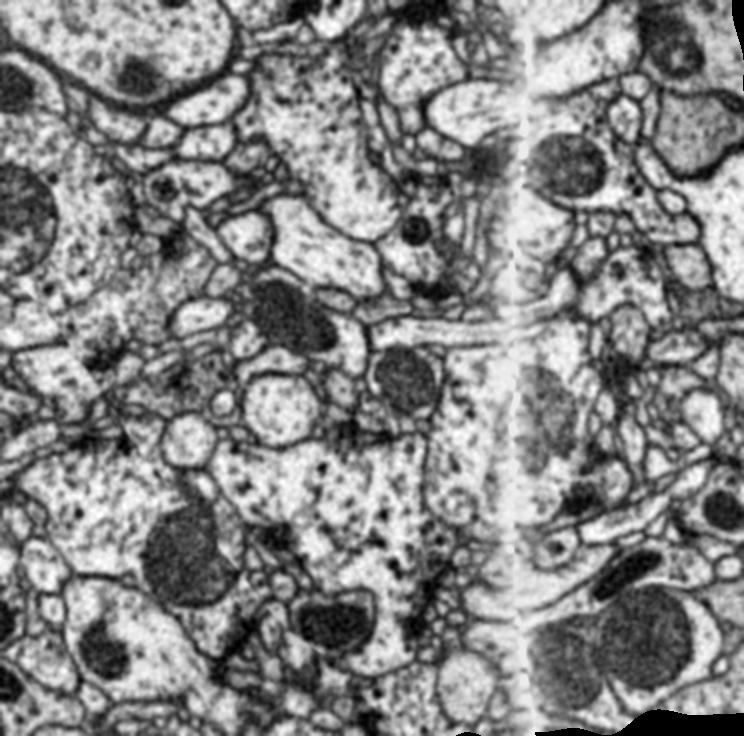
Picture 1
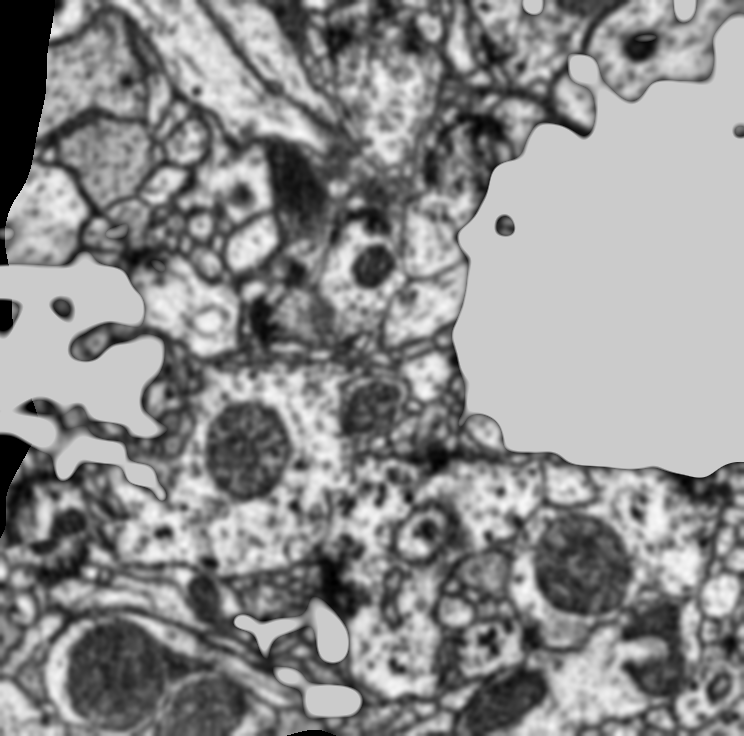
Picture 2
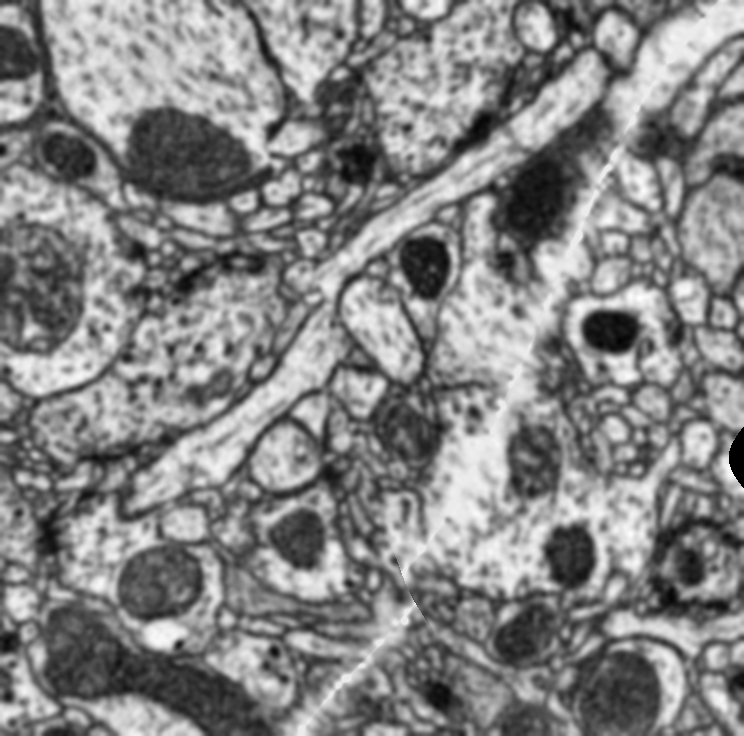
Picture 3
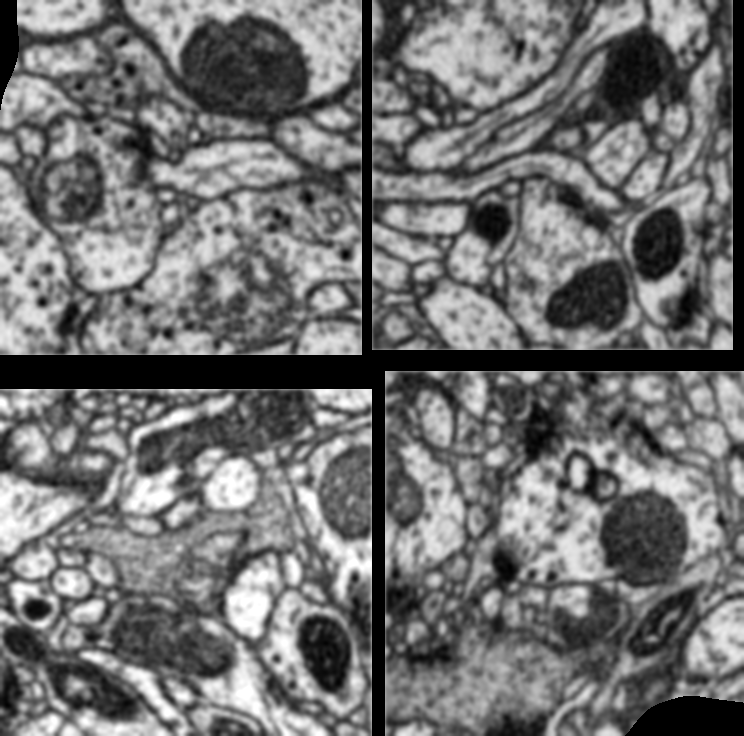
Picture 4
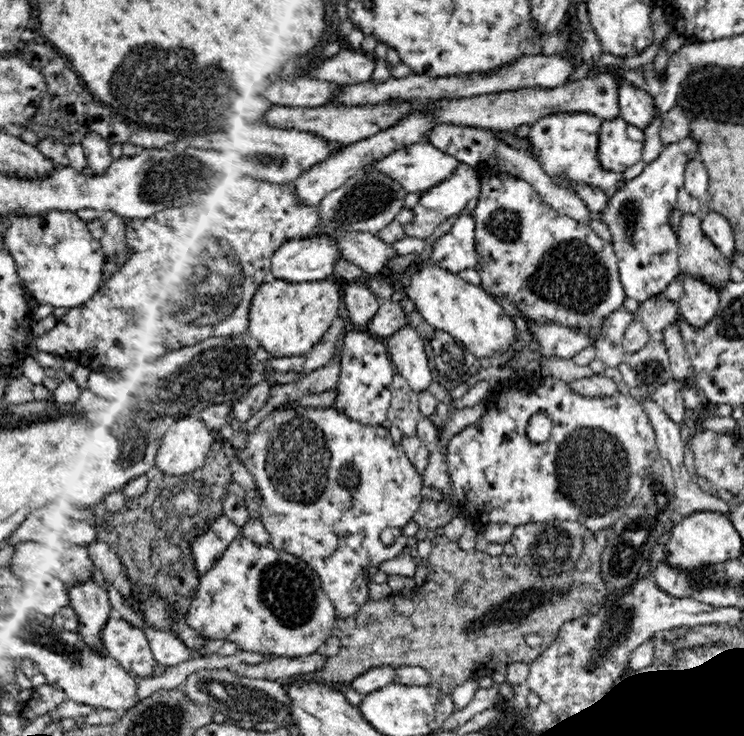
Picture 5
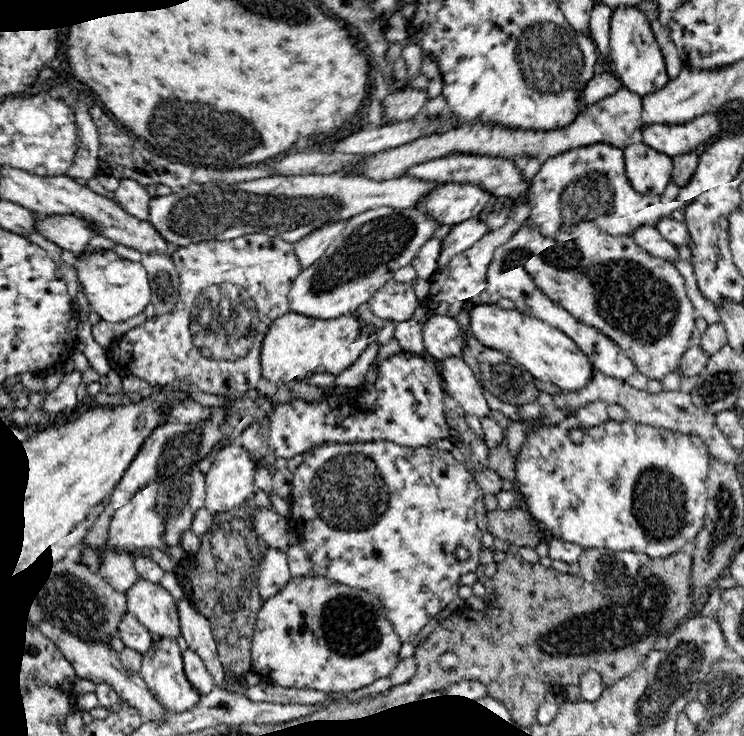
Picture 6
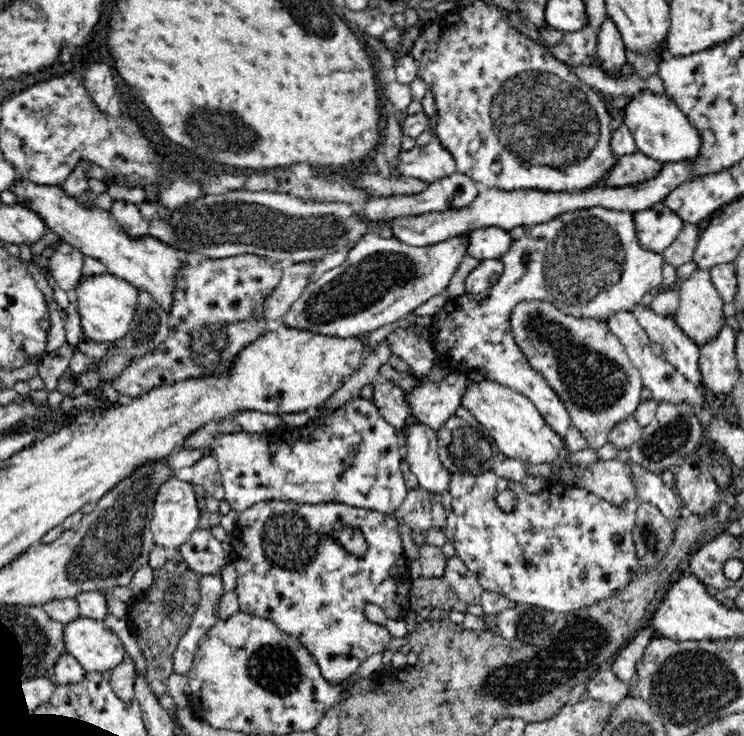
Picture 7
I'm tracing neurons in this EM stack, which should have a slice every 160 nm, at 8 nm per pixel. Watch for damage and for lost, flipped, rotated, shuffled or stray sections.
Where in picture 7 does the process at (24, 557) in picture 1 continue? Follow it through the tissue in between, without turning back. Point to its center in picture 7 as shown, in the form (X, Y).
(96, 647)

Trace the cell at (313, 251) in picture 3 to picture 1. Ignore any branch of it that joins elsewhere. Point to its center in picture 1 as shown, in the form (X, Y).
(249, 235)

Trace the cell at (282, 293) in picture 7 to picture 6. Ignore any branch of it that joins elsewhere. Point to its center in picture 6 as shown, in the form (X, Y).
(310, 249)

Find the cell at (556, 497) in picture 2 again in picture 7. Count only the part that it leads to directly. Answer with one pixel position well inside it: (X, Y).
(176, 515)

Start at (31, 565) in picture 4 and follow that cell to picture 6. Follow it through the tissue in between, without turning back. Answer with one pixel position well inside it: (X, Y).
(118, 570)

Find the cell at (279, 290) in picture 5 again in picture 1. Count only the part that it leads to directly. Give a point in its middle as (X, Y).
(281, 411)

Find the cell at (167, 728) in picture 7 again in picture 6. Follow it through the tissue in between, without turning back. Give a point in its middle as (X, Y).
(196, 630)

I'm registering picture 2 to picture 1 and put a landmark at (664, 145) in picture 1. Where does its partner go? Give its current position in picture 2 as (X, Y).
(144, 159)

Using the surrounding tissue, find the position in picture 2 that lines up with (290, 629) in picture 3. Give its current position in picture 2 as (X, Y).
(450, 604)

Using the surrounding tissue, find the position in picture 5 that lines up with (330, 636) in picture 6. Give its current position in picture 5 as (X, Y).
(270, 605)

